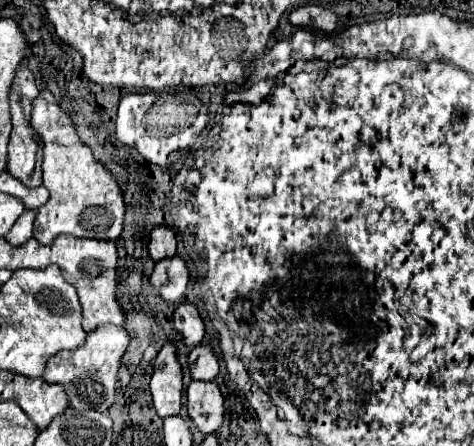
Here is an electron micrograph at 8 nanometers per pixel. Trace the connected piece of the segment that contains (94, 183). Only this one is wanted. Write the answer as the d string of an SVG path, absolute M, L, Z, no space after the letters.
M44 97L34 99L32 127L44 137L44 187L50 191L50 201L36 213L34 239L52 243L58 235L88 237L100 241L116 241L122 233L126 203L122 189L110 171L96 161L92 149L80 141L72 119Z

